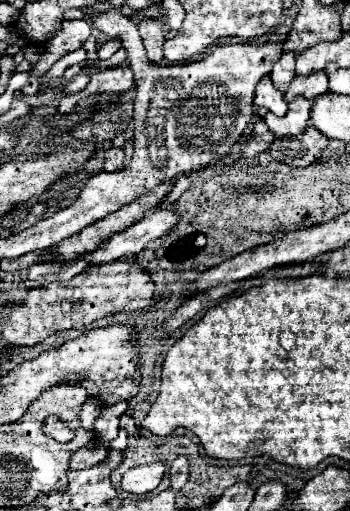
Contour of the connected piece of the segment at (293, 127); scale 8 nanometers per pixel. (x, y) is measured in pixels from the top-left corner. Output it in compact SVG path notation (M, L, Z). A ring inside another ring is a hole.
M298 96L290 102L290 110L284 118L278 118L272 112L268 112L266 124L278 138L298 136L300 132L304 132L310 126L310 108L312 108L312 100Z

